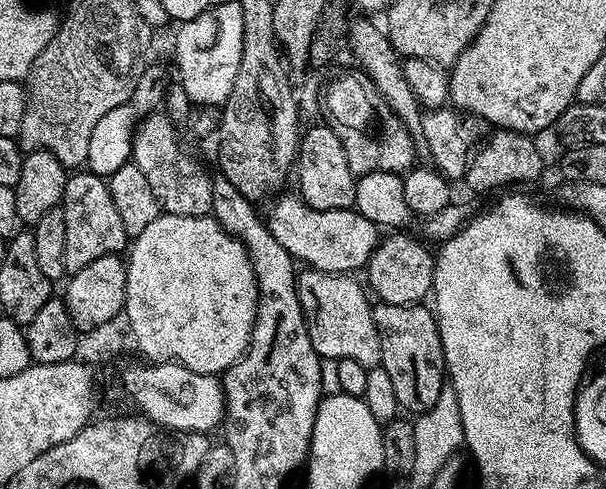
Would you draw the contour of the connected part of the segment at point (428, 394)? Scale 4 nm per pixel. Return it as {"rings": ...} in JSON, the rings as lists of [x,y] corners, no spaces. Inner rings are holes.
{"rings":[[[377,303],[372,308],[375,327],[378,328],[379,345],[382,348],[379,365],[387,371],[388,378],[391,379],[398,406],[411,413],[409,415],[427,412],[447,386],[443,343],[432,308],[425,303]]]}

